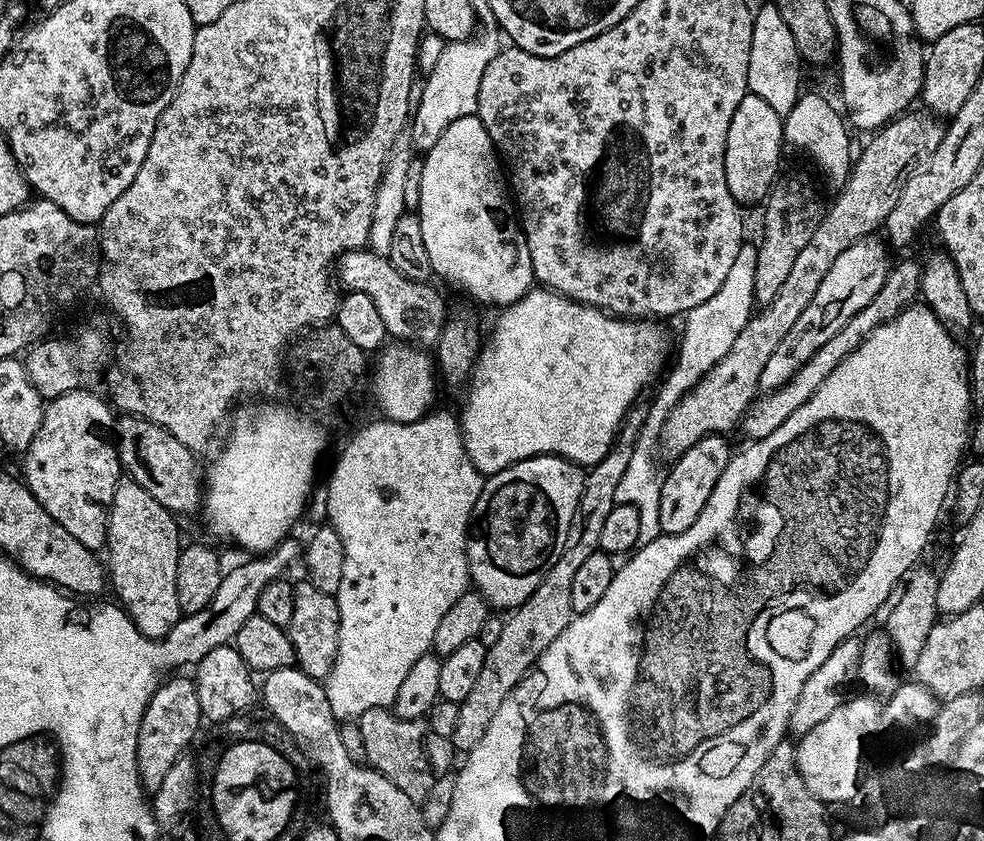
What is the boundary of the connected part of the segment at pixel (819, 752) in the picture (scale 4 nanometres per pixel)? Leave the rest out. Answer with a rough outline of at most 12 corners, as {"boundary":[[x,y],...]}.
{"boundary":[[875,695],[845,699],[799,737],[796,765],[825,805],[861,795],[882,732]]}

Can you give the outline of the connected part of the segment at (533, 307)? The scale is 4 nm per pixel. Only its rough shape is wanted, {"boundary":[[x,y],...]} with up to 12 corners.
{"boundary":[[543,286],[458,416],[489,477],[606,458],[667,330]]}

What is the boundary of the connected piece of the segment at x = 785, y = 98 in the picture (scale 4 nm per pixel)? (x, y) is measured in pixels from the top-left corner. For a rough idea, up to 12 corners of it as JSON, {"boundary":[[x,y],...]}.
{"boundary":[[770,2],[753,15],[749,93],[785,118],[802,61]]}

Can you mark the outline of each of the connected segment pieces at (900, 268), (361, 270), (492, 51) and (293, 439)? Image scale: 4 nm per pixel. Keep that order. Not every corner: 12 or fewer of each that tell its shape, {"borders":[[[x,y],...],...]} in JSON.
{"borders":[[[893,263],[882,290],[781,388],[757,395],[747,439],[774,434],[874,329],[920,296],[921,265]],[[367,247],[341,254],[341,289],[366,294],[393,341],[436,345],[439,290]],[[495,27],[445,43],[410,116],[423,154],[458,118],[476,115]],[[280,402],[239,408],[206,468],[208,532],[289,539],[328,436]]]}

